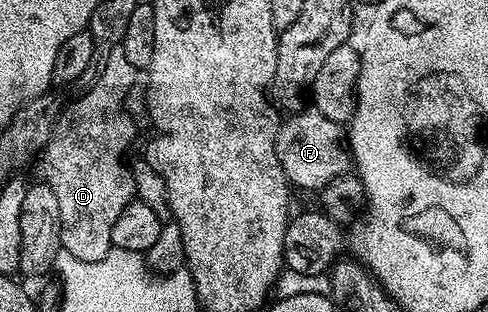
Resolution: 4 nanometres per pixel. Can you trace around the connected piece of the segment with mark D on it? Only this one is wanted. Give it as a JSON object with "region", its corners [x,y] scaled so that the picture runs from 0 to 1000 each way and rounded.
{"region":[[[244,147],[215,170],[217,208],[209,234],[193,256],[193,272],[176,295],[176,311],[143,349],[129,343],[121,365],[113,413],[107,417],[94,471],[82,490],[90,583],[107,596],[115,622],[115,647],[123,657],[123,763],[125,804],[148,814],[148,827],[164,827],[164,840],[205,840],[225,811],[230,792],[230,724],[238,724],[238,699],[246,699],[246,673],[277,638],[275,558],[268,529],[258,526],[258,484],[275,449],[279,391],[258,359],[258,304],[262,288],[279,276],[275,256],[287,244],[285,221],[254,186],[254,160]]]}

